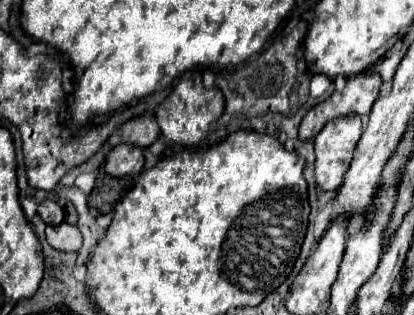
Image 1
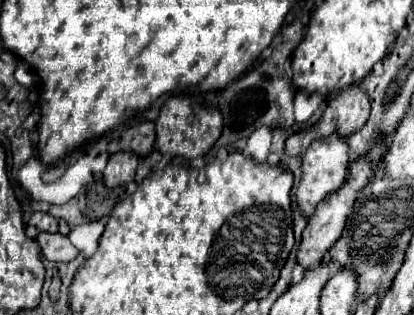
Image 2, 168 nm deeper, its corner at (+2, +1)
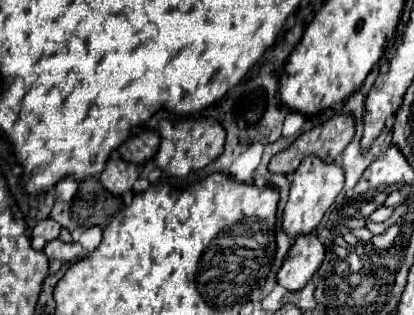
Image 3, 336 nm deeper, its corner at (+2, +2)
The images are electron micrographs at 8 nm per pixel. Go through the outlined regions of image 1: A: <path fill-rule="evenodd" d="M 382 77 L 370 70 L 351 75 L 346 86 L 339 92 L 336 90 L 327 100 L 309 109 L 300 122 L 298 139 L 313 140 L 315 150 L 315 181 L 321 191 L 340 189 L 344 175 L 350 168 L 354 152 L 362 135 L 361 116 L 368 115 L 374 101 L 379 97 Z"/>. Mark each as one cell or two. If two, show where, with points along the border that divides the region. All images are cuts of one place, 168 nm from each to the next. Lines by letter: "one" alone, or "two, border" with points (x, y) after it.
A: two, border (360, 116), (357, 113), (349, 113), (331, 119), (311, 139)

